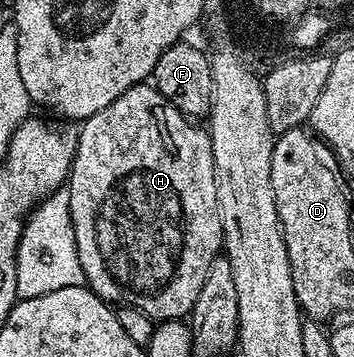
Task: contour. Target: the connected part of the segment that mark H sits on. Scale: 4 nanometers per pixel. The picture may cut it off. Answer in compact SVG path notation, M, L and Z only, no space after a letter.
M151 83L135 84L130 90L126 90L126 94L114 98L114 102L106 106L106 110L98 110L98 114L94 114L79 125L76 153L66 181L70 218L74 226L74 242L78 250L78 262L82 262L84 284L92 289L93 294L101 296L109 304L142 310L153 322L183 321L191 313L194 302L198 302L198 294L202 291L202 282L206 282L206 270L210 270L210 262L214 262L214 258L221 255L224 247L224 231L218 210L218 190L214 178L212 137L203 127L195 128L192 124L195 123L189 117L183 116Z

